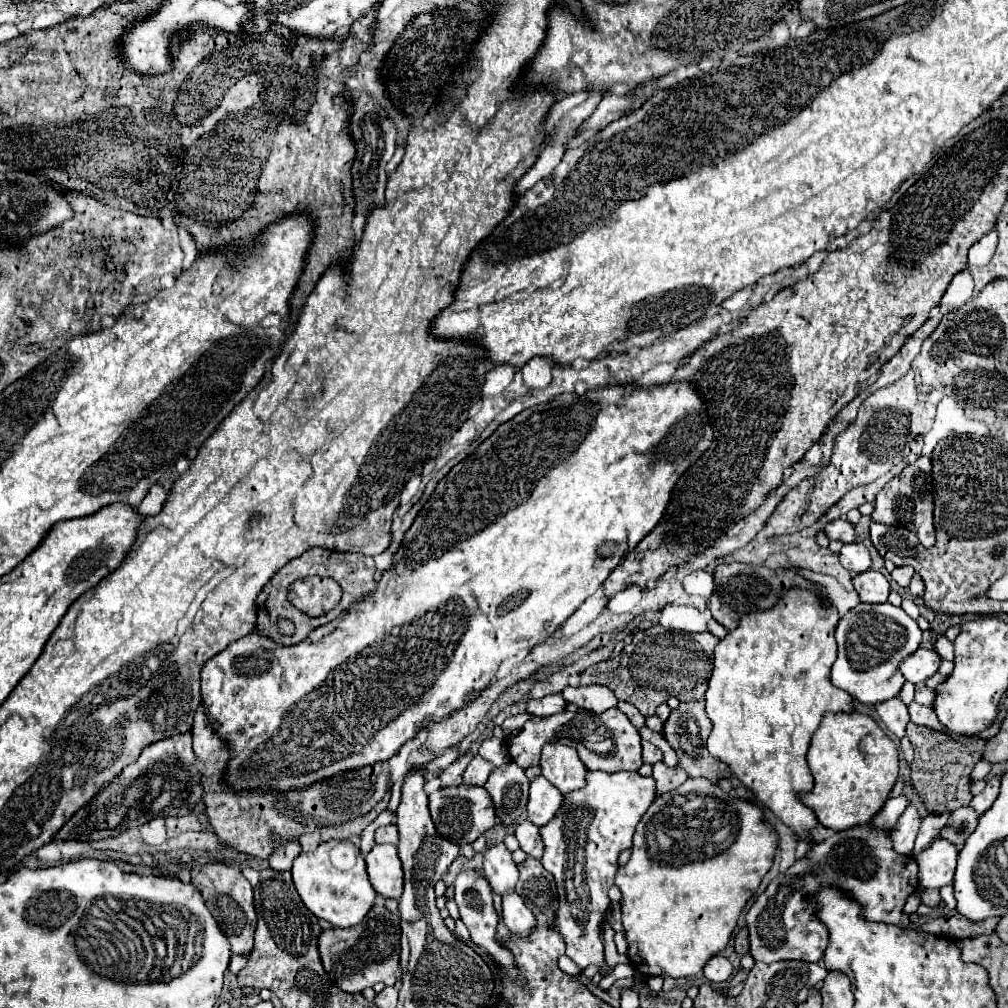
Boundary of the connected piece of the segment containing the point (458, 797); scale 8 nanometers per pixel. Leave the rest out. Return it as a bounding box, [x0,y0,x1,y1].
[429,785,495,847]

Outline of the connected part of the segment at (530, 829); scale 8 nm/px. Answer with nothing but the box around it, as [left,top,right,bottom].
[515,821,543,859]

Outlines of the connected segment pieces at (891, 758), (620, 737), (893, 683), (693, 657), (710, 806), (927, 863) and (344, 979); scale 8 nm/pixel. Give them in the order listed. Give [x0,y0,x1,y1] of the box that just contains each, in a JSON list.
[[803,711,899,831],[517,709,643,773],[831,603,923,705],[581,625,719,717],[615,777,777,979],[915,839,957,889],[319,905,401,993]]

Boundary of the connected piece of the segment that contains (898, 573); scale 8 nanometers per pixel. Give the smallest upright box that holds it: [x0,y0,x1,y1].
[891,567,913,587]

